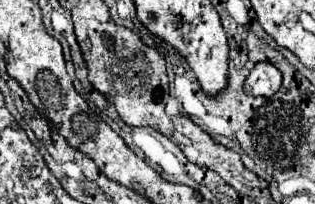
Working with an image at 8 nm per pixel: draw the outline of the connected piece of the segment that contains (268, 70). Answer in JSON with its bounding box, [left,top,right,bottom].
[245,62,281,96]

